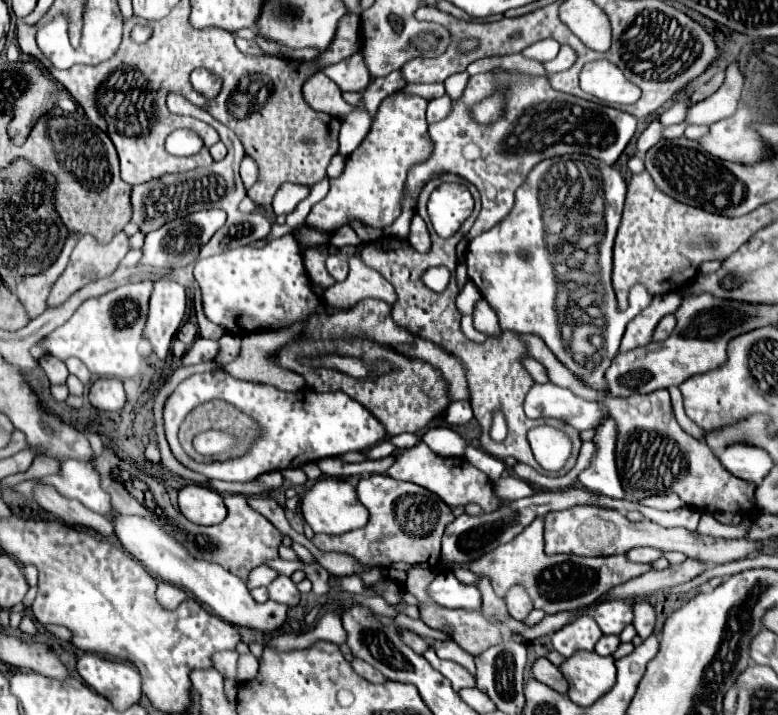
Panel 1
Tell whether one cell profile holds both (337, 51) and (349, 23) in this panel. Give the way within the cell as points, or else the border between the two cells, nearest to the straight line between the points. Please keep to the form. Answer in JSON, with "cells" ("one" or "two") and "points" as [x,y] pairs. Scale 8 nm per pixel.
{"cells":"one","points":[[335,46],[350,45]]}

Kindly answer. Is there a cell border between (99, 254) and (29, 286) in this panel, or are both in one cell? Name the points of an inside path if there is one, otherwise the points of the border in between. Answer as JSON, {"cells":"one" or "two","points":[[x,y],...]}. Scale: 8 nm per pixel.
{"cells":"two","points":[[47,309],[46,299],[48,299],[48,295],[58,277],[66,270],[70,255],[79,238]]}

